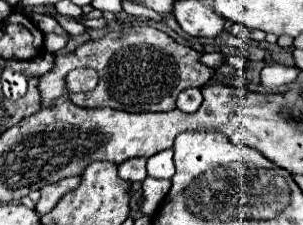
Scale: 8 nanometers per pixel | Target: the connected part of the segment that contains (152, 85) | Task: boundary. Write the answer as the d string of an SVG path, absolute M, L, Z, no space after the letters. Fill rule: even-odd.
M128 27L120 33L108 33L102 39L86 41L72 53L54 55L54 67L40 77L42 103L52 103L58 97L70 97L78 107L110 107L128 113L146 111L172 111L176 97L188 87L202 87L212 77L214 69L200 65L200 53L172 41L166 33L148 27ZM76 67L92 67L100 75L100 83L92 93L72 95L66 91L64 77Z

